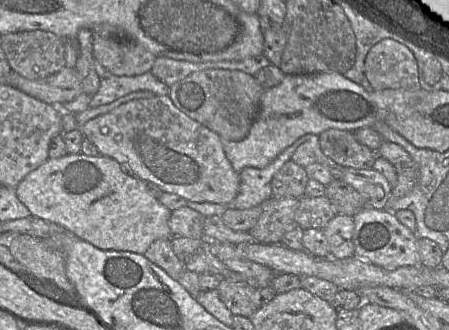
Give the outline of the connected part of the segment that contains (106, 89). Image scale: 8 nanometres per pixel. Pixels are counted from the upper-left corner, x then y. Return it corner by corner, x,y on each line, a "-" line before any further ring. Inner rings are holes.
97,60
95,70
100,79
97,93
92,97
89,108
109,104
127,94
136,91
151,91
155,96
167,96
170,88
146,72
139,76
116,76
103,67

